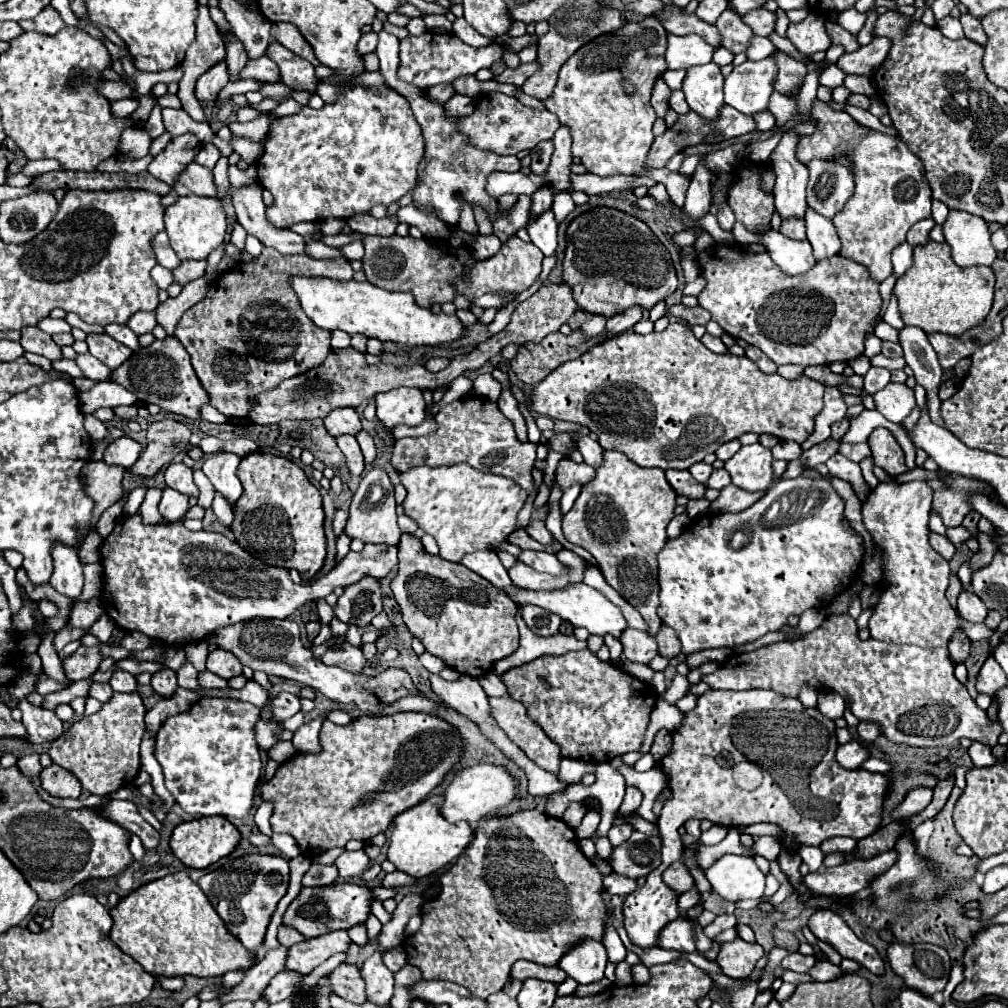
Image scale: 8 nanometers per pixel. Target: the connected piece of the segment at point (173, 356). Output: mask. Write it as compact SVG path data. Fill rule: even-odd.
M168 336L166 340L154 340L148 348L142 348L138 354L132 354L120 368L112 372L114 382L136 394L138 402L150 404L156 402L166 412L182 414L194 420L200 420L200 410L204 404L210 402L208 392L202 388L192 364L190 356L186 356L186 350L182 344L178 344L178 338Z

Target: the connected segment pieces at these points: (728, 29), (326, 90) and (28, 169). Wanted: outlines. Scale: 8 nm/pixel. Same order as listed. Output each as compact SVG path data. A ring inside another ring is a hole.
M730 10L722 12L716 20L716 28L720 32L720 44L730 52L746 52L746 44L750 42L752 28L742 22L742 18Z
M318 84L318 90L316 90L316 94L326 102L326 104L330 104L330 102L334 102L336 98L338 98L338 88L336 86L332 86L332 84Z
M30 160L22 172L38 176L38 174L44 174L50 170L60 170L60 168L62 168L62 164L58 164L58 160Z

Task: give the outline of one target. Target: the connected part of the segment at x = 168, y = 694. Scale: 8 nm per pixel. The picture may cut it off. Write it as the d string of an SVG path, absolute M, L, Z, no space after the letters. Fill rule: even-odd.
M164 668L160 672L156 672L152 676L152 688L162 696L162 698L172 698L176 688L178 688L178 682L176 682L176 672L170 670L170 668Z

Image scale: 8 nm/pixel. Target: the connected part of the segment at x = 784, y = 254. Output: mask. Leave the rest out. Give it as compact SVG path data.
M736 222L732 228L734 240L738 244L764 244L772 260L790 276L808 272L816 260L812 256L812 246L808 240L792 240L780 232L766 232L766 234L752 234L746 230L742 222Z

